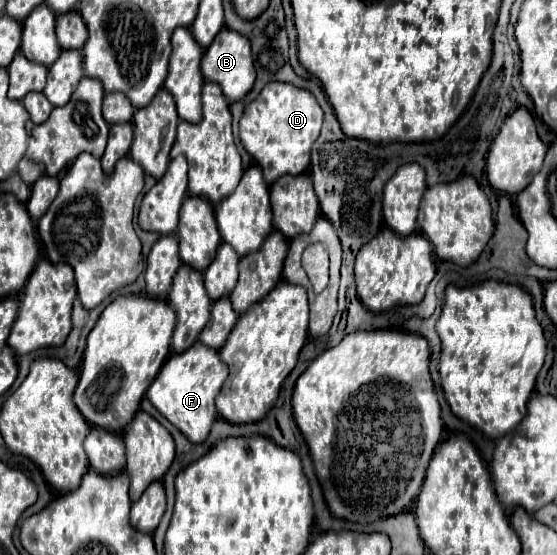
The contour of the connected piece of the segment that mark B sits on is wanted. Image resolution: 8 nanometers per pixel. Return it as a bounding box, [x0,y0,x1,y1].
[201,27,255,103]

